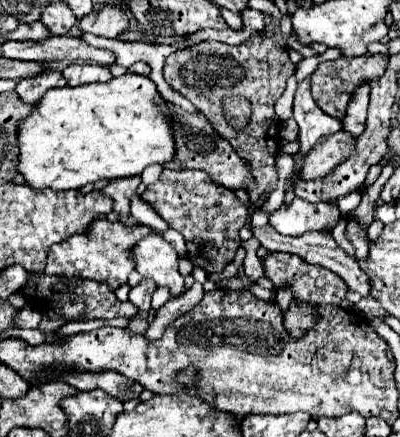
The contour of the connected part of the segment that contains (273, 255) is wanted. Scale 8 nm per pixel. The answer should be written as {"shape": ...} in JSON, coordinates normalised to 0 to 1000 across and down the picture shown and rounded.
{"shape":[[[673,577],[658,590],[658,613],[663,613],[663,632],[688,650],[688,664],[698,659],[723,659],[733,668],[733,677],[753,691],[768,696],[833,696],[848,700],[863,686],[868,673],[868,650],[853,632],[843,632],[838,622],[793,609],[793,604],[773,604],[763,600],[753,586],[738,581],[718,581],[718,577]]]}

